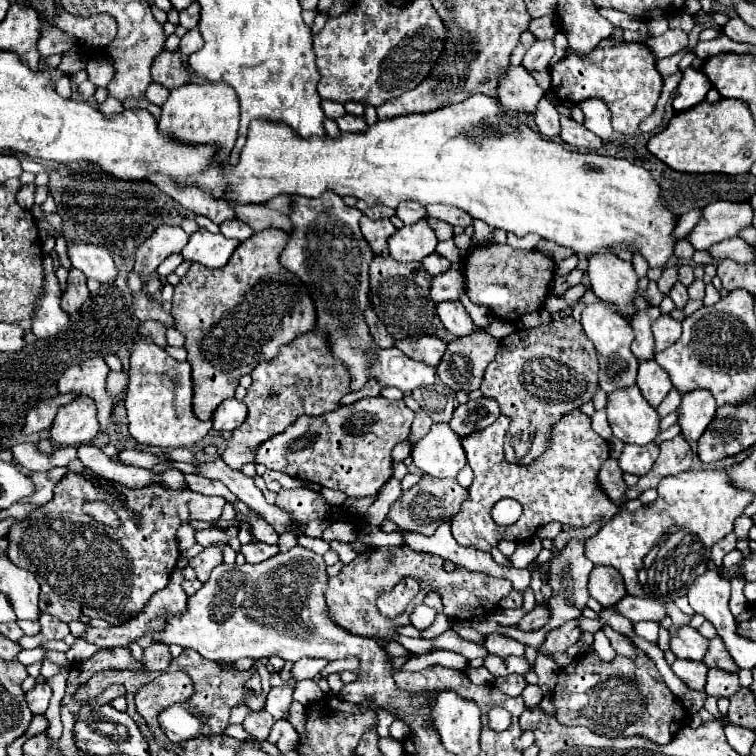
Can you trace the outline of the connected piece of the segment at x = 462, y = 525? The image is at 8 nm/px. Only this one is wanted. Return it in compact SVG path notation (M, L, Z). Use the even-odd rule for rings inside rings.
M579 408L565 414L553 426L547 450L533 464L511 464L505 460L503 444L509 433L509 424L511 420L501 414L491 426L461 438L469 466L475 472L475 480L469 488L469 500L463 502L461 512L453 518L451 524L457 544L491 552L499 540L523 542L531 538L543 524L553 520L583 528L595 522L607 524L617 512L621 512L621 506L617 506L597 482L597 472L609 458L609 444L591 430L591 418L587 414L583 414ZM501 498L515 498L523 506L523 514L513 526L501 528L491 520L491 508Z

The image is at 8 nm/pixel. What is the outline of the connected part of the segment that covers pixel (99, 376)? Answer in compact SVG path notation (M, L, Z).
M91 358L91 360L85 360L83 364L67 368L57 382L57 388L61 394L81 392L95 400L97 416L99 416L99 424L103 432L107 432L113 426L111 422L113 398L105 392L107 372L109 372L109 366L105 364L103 358Z

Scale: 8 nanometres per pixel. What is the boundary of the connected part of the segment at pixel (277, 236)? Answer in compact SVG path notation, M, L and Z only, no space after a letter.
M283 230L257 232L237 246L237 252L233 252L225 268L213 270L203 264L191 264L189 272L175 286L171 314L175 318L175 328L187 338L187 362L193 366L193 410L201 420L211 420L213 410L223 400L233 398L243 374L249 374L265 360L273 360L281 346L291 344L297 336L315 328L315 306L305 284L279 264L279 254L287 240L289 234Z

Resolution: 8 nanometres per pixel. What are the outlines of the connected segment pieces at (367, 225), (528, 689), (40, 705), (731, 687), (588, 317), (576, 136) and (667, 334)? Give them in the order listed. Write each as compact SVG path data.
M367 216L361 218L361 232L365 240L371 244L375 254L379 254L387 246L387 238L393 236L395 230L397 228L391 224L389 218L383 218L383 220L369 220Z
M527 684L521 696L525 698L525 706L531 706L533 708L533 706L537 706L541 702L543 692L541 692L541 688L537 684Z
M37 684L27 692L27 704L33 714L45 714L51 700L51 688L47 684Z
M717 668L709 670L707 684L705 684L705 692L709 696L729 698L735 692L739 692L739 688L741 688L741 684L739 684L737 674L731 674L731 672L725 672L725 670L717 670Z
M589 304L583 310L581 316L581 324L585 334L589 336L589 340L595 344L597 356L599 356L599 388L609 392L615 392L619 388L629 388L635 384L637 378L637 358L631 352L631 342L633 342L633 330L629 326L629 322L617 314L611 312L609 308L601 306L601 304Z
M561 116L561 140L573 148L599 148L603 140L573 118Z
M661 314L653 324L655 334L655 354L669 348L681 336L681 322L673 320L669 314Z

